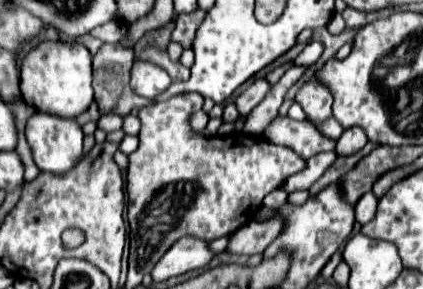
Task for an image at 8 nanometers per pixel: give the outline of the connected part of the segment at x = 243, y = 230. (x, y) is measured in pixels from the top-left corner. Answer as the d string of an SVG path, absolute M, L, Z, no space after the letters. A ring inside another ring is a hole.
M280 217L266 219L264 223L250 221L244 227L240 227L234 235L230 235L228 251L244 253L244 255L262 253L280 231L282 231L282 219Z

